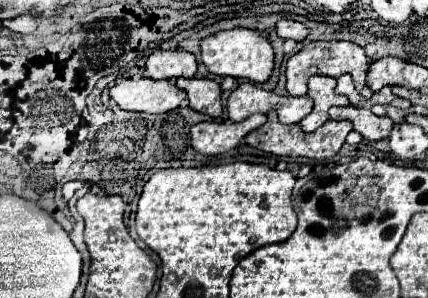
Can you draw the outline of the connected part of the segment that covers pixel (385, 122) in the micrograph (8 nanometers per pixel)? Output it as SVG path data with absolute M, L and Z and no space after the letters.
M331 107L329 117L333 121L351 121L353 129L361 133L367 141L379 141L389 137L393 129L393 121L389 117L377 117L371 109L357 109L357 107Z

